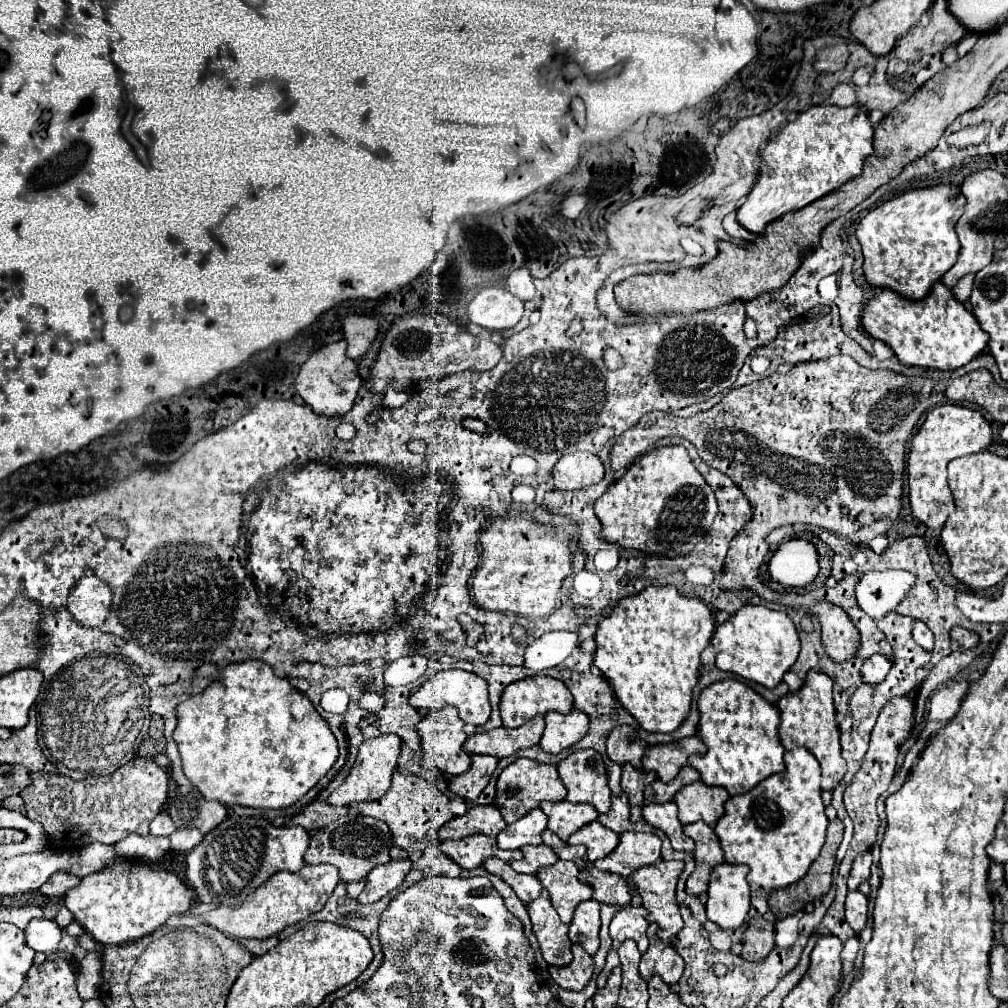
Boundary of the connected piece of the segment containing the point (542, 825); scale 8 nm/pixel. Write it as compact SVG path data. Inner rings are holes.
M532 809L528 815L524 815L522 819L518 819L512 825L506 825L500 835L496 837L498 847L500 849L520 849L524 845L540 845L542 843L542 831L546 829L546 815L542 809Z

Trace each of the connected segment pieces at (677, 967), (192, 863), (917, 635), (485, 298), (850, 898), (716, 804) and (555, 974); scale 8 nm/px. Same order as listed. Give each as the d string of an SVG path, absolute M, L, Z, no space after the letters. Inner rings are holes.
M660 939L650 941L648 951L640 961L640 975L648 981L652 975L660 975L664 983L672 985L684 973L684 959L676 953L676 949Z
M228 815L186 855L188 885L200 903L238 905L270 875L302 869L308 841L310 837L302 827L274 827L266 819Z
M914 621L914 625L912 625L912 637L926 651L930 651L934 647L934 637L932 637L930 629L926 627L926 623L922 623L922 621Z
M484 287L468 305L468 321L488 331L514 327L524 313L524 301L504 287Z
M850 891L846 895L846 921L856 933L860 933L866 927L866 919L868 919L866 903L868 899L860 891Z
M694 781L674 795L674 803L678 805L678 817L682 825L706 821L714 827L724 815L724 803L728 797L730 795L722 787L710 787L702 781Z
M572 945L572 963L566 967L550 967L552 979L562 987L570 991L580 991L588 981L592 979L594 971L594 961L592 957L582 949L582 945Z

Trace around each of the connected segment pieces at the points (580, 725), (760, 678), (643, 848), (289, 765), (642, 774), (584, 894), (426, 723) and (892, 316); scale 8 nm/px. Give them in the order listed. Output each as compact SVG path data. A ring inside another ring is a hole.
M572 709L568 715L552 711L544 719L546 729L540 739L540 747L552 755L558 755L560 751L572 747L588 733L588 715L576 709Z
M746 605L738 609L726 623L716 627L716 633L712 637L712 645L716 649L716 667L722 671L736 673L748 681L760 683L768 689L774 689L784 673L794 665L798 651L800 651L800 639L798 631L792 623L792 619L786 613L772 611L768 607L756 607Z
M622 833L618 847L594 865L606 873L630 877L636 869L654 865L660 859L662 841L652 833Z
M264 661L230 663L218 681L208 685L202 693L182 701L176 707L178 725L174 741L182 757L182 771L198 791L222 805L242 805L258 809L282 809L304 797L338 759L336 737L328 723L314 709L304 693L296 691L288 679L274 675Z
M632 765L622 767L622 789L628 795L630 801L630 821L640 821L642 819L642 793L648 783L652 783L656 775L652 771L642 771L634 769Z
M558 859L554 865L540 869L536 877L550 893L550 901L564 923L572 921L572 913L578 903L592 899L590 885L578 881L578 867L574 861Z
M444 707L434 713L428 713L418 725L420 745L422 745L422 759L420 765L426 769L436 769L442 775L462 775L470 769L470 755L462 751L462 743L466 741L466 733L462 731L464 721L458 717L458 709Z
M940 281L922 301L906 301L892 289L882 289L864 307L862 329L870 337L884 341L900 363L940 371L952 371L970 363L988 345L988 333L980 327L978 319L968 313Z

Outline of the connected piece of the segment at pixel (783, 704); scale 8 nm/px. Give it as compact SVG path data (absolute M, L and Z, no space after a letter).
M812 669L812 673L806 675L804 685L794 691L794 693L786 693L780 701L778 701L778 709L780 709L780 741L784 745L784 749L790 749L794 745L802 745L806 747L820 763L822 769L822 789L834 789L840 779L846 773L846 761L842 759L840 753L840 731L838 731L838 723L836 723L836 709L834 709L834 701L832 701L832 681L830 677L826 677L826 673L820 673L818 669Z

